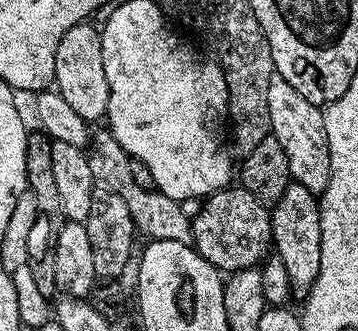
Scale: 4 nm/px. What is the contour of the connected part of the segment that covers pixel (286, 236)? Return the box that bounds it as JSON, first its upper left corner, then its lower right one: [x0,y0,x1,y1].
[271,183,321,301]

